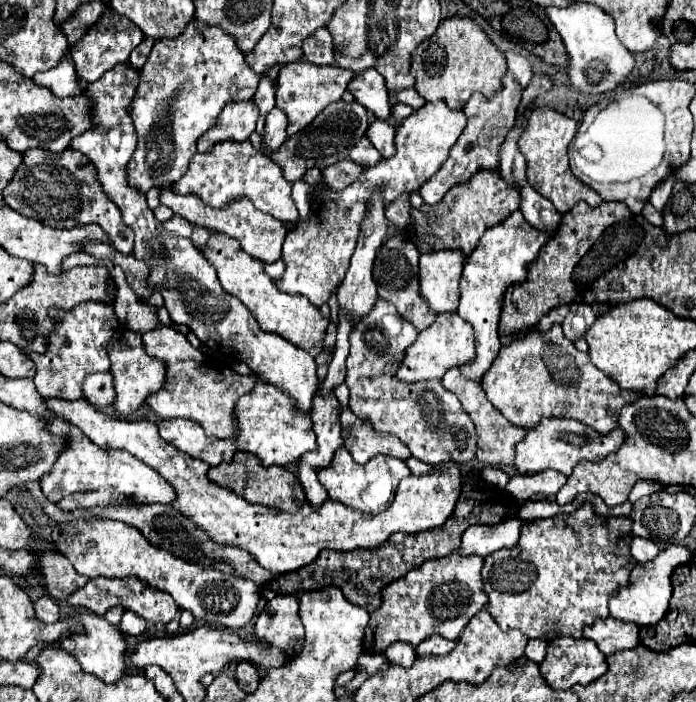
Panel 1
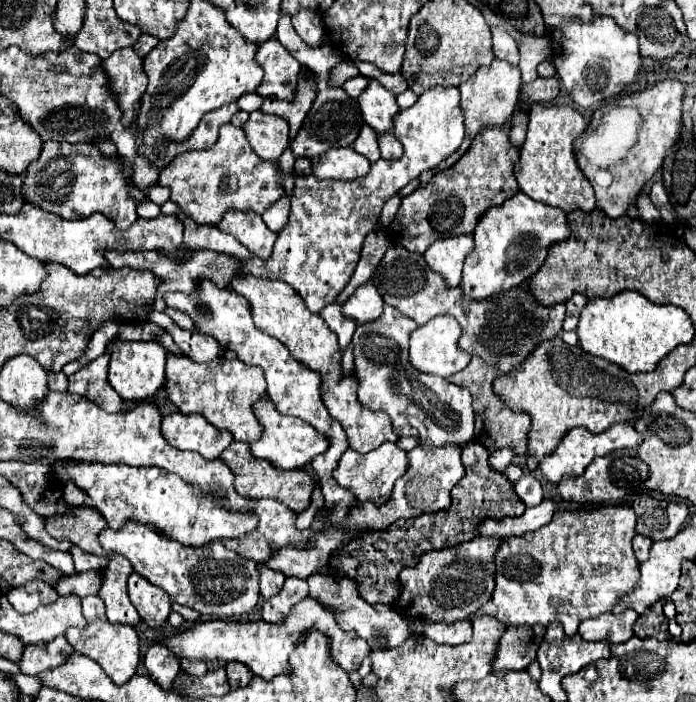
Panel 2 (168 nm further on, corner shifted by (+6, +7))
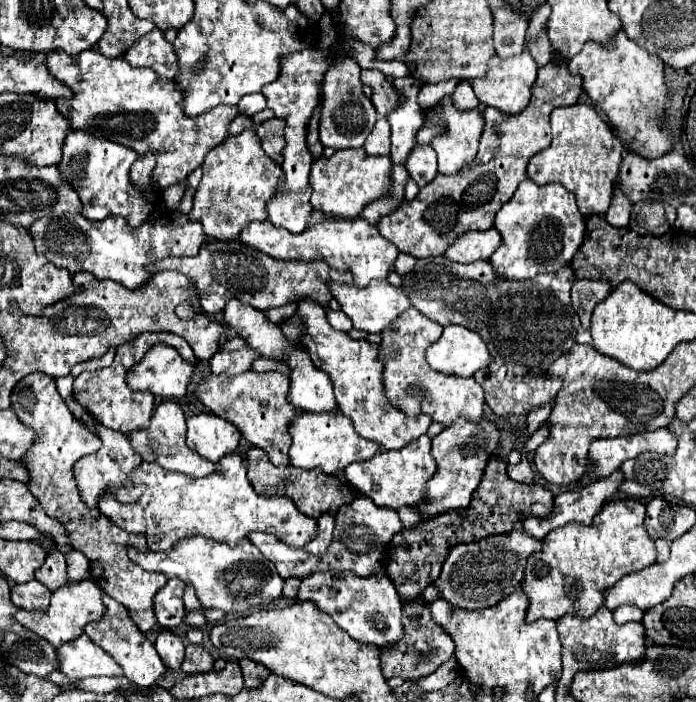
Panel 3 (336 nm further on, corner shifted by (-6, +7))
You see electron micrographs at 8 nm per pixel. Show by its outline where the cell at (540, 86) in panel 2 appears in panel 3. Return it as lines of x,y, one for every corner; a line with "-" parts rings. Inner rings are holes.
550,61
540,67
528,107
516,115
486,107
486,125
474,161
464,165
454,175
436,175
420,189
412,203
402,201
392,213
384,215
376,225
380,235
392,241
402,253
414,257
432,257
444,255
448,245
466,231
490,229
494,225
496,211
512,197
520,181
528,177
528,159
550,145
552,109
574,105
582,91
582,79
578,75
572,75
566,63

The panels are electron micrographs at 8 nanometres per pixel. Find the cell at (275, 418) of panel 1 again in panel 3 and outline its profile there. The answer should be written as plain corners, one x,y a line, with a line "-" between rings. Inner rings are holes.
342,411
302,413
290,425
290,435
292,435
292,447
290,447
292,465
300,467
300,469
316,469
318,467
328,475
344,471
350,463
368,461
378,451
382,451
382,445
360,437
354,431
352,421

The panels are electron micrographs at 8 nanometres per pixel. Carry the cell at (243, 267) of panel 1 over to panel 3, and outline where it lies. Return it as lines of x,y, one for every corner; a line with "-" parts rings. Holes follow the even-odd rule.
298,301
296,315
300,315
306,323
306,331
304,331
306,337
302,339
302,345
306,347
314,365
326,375
330,375
338,409
352,419
354,429
360,435
380,443
384,449
400,449
408,441
414,441
416,437
426,433
426,429
432,423
430,415
410,417
388,401
382,383
384,361
378,355
380,353
378,345
368,341
356,341
348,333
340,333
332,329
332,325
328,325
324,307
316,301

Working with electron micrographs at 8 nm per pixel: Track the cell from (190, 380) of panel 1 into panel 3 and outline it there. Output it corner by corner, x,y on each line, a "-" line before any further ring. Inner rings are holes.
246,371
232,377
210,375
198,385
196,395
214,415
232,421
252,445
260,447
268,455
268,459
274,465
288,467
290,465
288,449
292,445
288,425
292,425
292,421
302,413
302,409
296,409
288,401
288,389
290,389
290,379
278,371
270,373

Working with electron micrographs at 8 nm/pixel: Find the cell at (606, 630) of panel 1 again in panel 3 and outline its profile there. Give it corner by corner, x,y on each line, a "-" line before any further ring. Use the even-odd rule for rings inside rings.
620,605
618,609
614,609
614,621
616,623
628,623
628,621
642,621
642,609
638,609
636,605

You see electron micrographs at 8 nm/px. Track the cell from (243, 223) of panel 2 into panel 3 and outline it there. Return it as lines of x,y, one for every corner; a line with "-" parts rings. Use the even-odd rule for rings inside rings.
356,219
348,223
346,221
324,221
324,223
312,225
300,235
268,225
268,221
260,221
260,223
254,221
248,229
244,229
244,233
240,233
240,241
260,249
262,253
274,259
282,259
282,261
322,259
336,271
350,271
356,287
366,287
372,279
388,279
388,273
392,271
392,265
400,253
396,245
380,237
378,229
368,225
366,219

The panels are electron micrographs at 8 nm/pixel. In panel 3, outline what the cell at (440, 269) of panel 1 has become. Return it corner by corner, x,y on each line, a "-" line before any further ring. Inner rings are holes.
494,227
480,233
464,233
464,237
458,237
448,247
444,257
454,263
474,263
480,259
486,261
500,247
500,243
502,237

